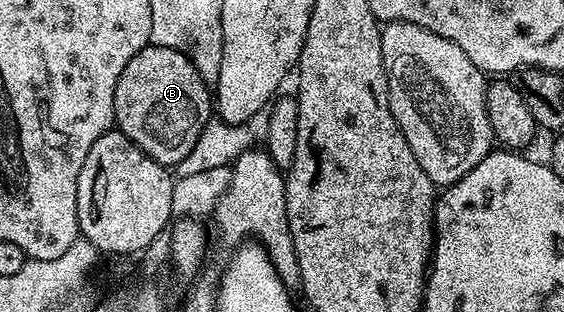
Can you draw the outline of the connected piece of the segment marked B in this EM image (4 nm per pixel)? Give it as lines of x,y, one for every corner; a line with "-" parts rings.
148,44
121,70
115,91
114,127
124,132
149,158
173,166
193,150
193,142
213,116
213,92
186,52

